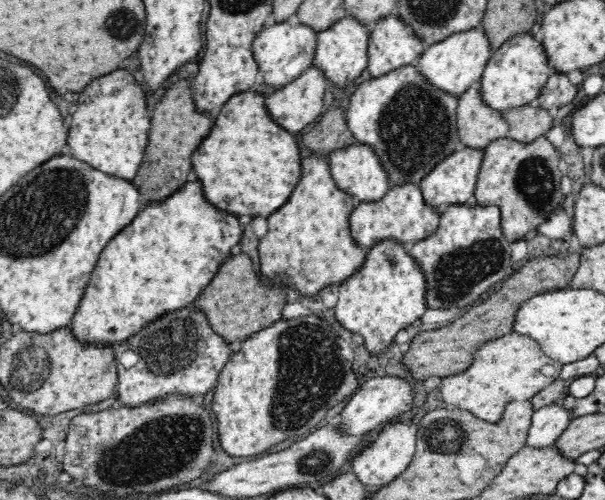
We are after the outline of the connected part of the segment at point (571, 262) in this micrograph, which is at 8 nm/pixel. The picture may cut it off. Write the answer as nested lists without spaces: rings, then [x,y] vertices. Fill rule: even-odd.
[[[572,253],[559,259],[557,256],[536,257],[525,260],[522,267],[505,281],[500,291],[493,293],[477,307],[469,307],[462,312],[463,317],[434,331],[421,331],[412,337],[409,350],[403,353],[403,364],[409,369],[412,379],[425,381],[431,377],[442,379],[468,369],[472,365],[475,348],[490,339],[514,332],[513,325],[518,309],[530,297],[543,292],[569,288],[572,279],[580,268],[581,253]],[[474,349],[474,351],[472,351]]]

